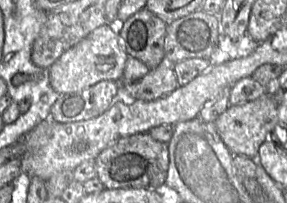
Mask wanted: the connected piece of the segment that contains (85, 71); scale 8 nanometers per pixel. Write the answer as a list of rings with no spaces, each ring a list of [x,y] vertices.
[[[114,24],[102,25],[48,68],[50,85],[57,93],[66,94],[76,93],[103,80],[119,82],[122,80],[127,59],[128,54],[121,44],[117,27]]]

